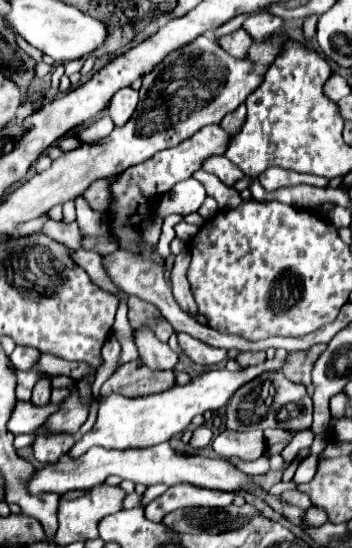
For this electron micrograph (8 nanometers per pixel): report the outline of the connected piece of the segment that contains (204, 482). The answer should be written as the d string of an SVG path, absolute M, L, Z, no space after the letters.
M169 442L152 445L148 449L100 449L92 447L78 459L70 459L68 455L60 457L58 463L46 465L36 471L32 481L28 483L30 493L42 493L42 491L54 491L54 493L66 493L72 489L92 489L96 485L102 485L108 475L118 475L122 479L128 479L132 483L142 483L142 485L156 485L156 483L166 483L166 485L176 485L176 483L190 483L196 487L204 489L222 489L222 491L234 491L234 493L244 493L250 491L262 499L266 499L274 511L284 515L290 523L300 525L304 511L298 507L292 507L284 503L280 497L270 495L266 491L254 489L250 479L238 471L234 465L230 465L224 459L208 459L202 455L190 455L184 457L178 451L174 451Z

